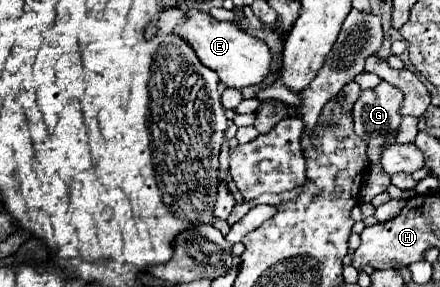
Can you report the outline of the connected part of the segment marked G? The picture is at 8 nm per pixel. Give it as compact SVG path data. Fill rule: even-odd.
M381 81L377 87L361 91L353 107L353 127L361 139L367 139L367 159L371 159L371 165L379 163L379 157L385 151L385 147L395 145L397 129L401 123L401 115L399 115L401 103L403 103L403 93L397 87L391 87L391 83Z

